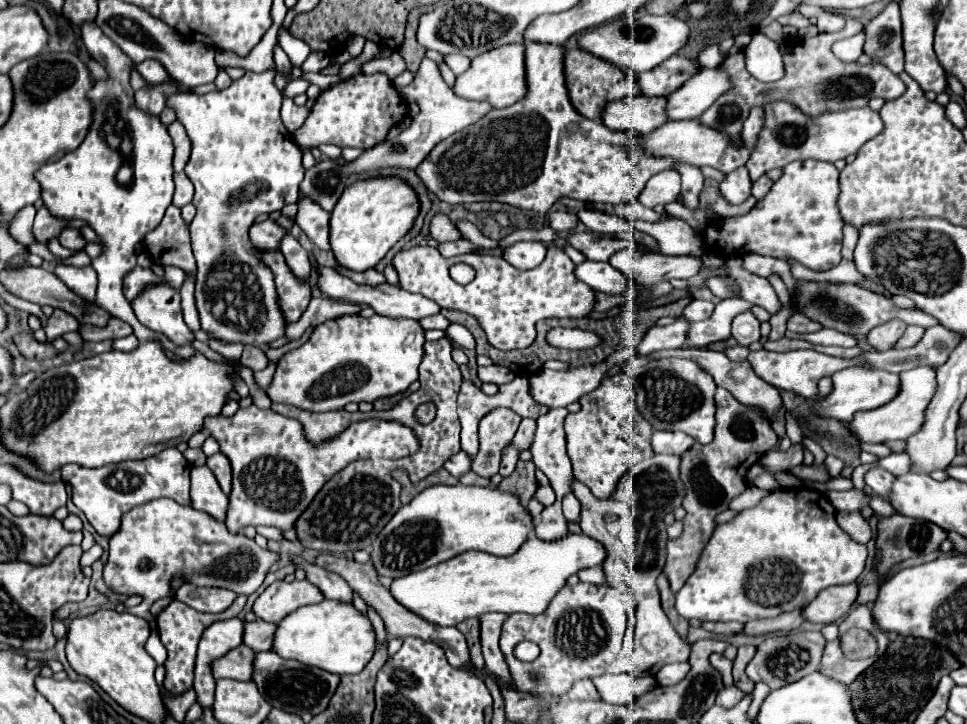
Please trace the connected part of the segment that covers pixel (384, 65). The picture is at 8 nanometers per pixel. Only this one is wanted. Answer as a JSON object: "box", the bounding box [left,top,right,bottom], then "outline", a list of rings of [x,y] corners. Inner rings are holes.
{"box":[362,53,406,81],"outline":[[[392,53],[390,57],[380,57],[380,59],[374,59],[370,63],[366,63],[362,67],[362,71],[366,75],[372,75],[372,73],[382,73],[386,75],[390,81],[394,81],[400,73],[406,71],[406,61],[400,57],[400,53]]]}

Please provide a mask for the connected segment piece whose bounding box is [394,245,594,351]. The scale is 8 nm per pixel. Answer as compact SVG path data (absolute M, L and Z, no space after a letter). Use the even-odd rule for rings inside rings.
M422 245L400 251L394 257L394 265L400 275L402 289L424 295L440 303L440 307L444 309L458 309L474 315L484 327L488 343L502 351L524 349L532 345L536 337L534 329L536 321L548 317L586 317L594 305L592 289L572 275L574 263L570 261L570 257L564 253L562 247L548 249L544 263L532 271L520 271L502 257L492 255L470 253L444 259L438 253L438 249ZM454 263L466 263L474 267L476 271L474 281L468 285L458 285L450 281L448 269Z

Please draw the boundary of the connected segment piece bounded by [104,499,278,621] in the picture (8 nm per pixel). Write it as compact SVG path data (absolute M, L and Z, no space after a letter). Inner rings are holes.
M158 499L148 501L144 505L138 505L122 515L120 529L110 537L110 557L104 565L104 583L116 591L116 593L138 593L144 597L144 601L130 609L130 613L152 621L150 607L154 601L170 595L170 579L174 575L186 575L188 583L200 585L200 587L226 587L238 595L252 595L264 581L268 569L272 563L276 563L278 555L260 549L252 539L244 535L232 535L226 531L224 523L216 523L214 519L208 519L208 515L200 515L200 511L192 507L178 505L172 499Z

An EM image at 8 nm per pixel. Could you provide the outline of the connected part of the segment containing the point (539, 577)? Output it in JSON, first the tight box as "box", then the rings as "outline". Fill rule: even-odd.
{"box":[390,533,604,625],"outline":[[[568,533],[556,541],[530,537],[516,555],[496,557],[480,551],[468,551],[448,559],[448,563],[438,563],[436,567],[394,579],[390,591],[398,603],[404,603],[404,607],[436,625],[458,625],[464,619],[480,617],[498,609],[506,615],[540,615],[546,611],[554,595],[566,585],[568,577],[582,569],[602,565],[604,555],[604,545],[586,533]]]}

